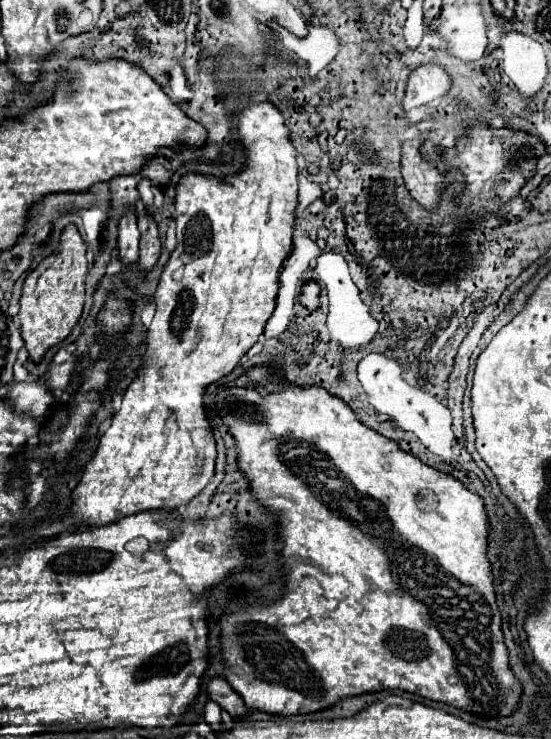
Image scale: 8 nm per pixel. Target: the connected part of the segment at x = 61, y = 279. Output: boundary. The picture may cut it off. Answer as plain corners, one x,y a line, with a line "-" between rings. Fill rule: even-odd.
69,224
63,228
59,246
53,254
41,260
37,268
33,268
25,282
23,282
23,294
21,294
21,336
25,340
25,346
29,350
29,356
39,362
39,358
45,354
47,348
59,344
71,328
77,324
83,302
85,302
85,276
87,276
87,246
75,228
75,224

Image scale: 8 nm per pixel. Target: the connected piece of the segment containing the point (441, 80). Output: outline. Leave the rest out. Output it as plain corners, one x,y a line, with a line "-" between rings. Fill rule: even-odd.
425,64
411,72
407,92
403,98
403,108
411,110
423,106
435,98
441,98
451,86
449,76
437,64

